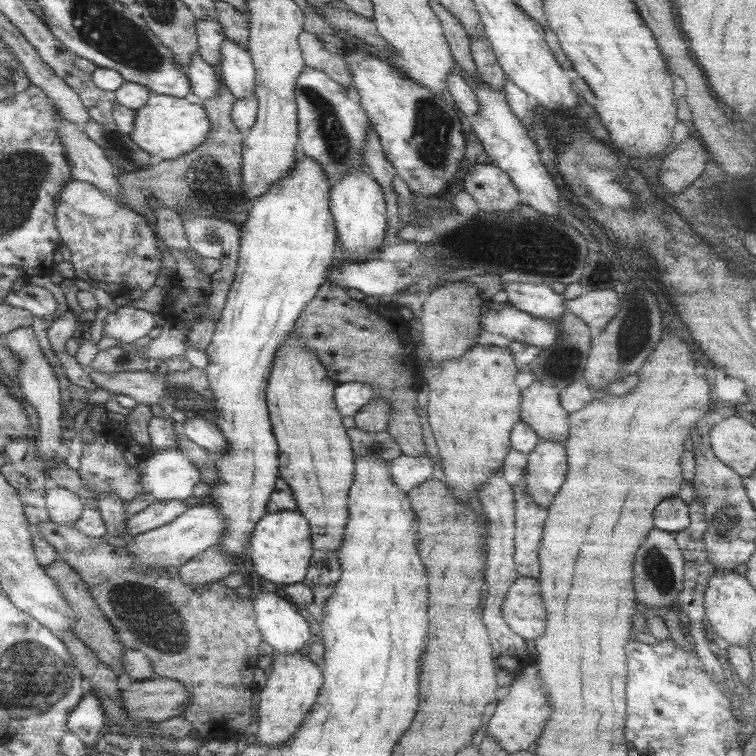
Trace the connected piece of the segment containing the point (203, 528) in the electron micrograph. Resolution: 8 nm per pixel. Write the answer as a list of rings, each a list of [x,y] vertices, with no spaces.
[[[205,502],[203,506],[187,508],[187,512],[183,512],[179,518],[171,520],[169,524],[165,524],[161,528],[153,528],[149,532],[135,536],[135,542],[127,544],[127,554],[135,556],[135,560],[141,566],[161,564],[161,566],[177,566],[179,568],[187,560],[205,552],[207,548],[219,546],[223,532],[225,532],[223,512],[219,512],[219,508],[215,508],[215,504]]]

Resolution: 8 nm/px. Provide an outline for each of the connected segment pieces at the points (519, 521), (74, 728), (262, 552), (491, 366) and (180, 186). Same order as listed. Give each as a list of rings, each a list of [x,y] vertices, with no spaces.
[[[525,472],[523,480],[513,486],[515,496],[515,572],[519,576],[537,578],[539,564],[537,564],[537,542],[541,536],[541,528],[545,522],[545,508],[533,504],[525,494]]]
[[[83,680],[81,686],[83,686],[83,696],[67,716],[67,732],[75,734],[81,740],[81,746],[85,746],[85,752],[93,754],[97,746],[97,734],[103,732],[105,710],[101,706],[99,696],[95,696],[95,690],[91,688],[91,684]]]
[[[275,512],[265,514],[253,528],[249,536],[249,560],[251,560],[251,572],[255,572],[259,578],[277,584],[277,588],[285,588],[283,592],[297,608],[307,608],[315,602],[313,590],[303,584],[303,578],[307,574],[309,562],[311,562],[311,528],[303,514],[299,512]]]
[[[477,344],[469,352],[465,352],[465,356],[447,360],[439,368],[425,366],[421,372],[423,384],[427,384],[427,388],[429,388],[425,412],[427,412],[429,428],[435,438],[435,446],[437,446],[437,454],[439,454],[439,468],[443,470],[441,484],[445,484],[449,488],[451,496],[465,508],[469,506],[469,498],[473,498],[473,496],[479,498],[479,490],[483,488],[483,484],[487,484],[487,480],[491,480],[493,476],[497,476],[501,472],[503,460],[505,460],[507,452],[511,450],[509,436],[511,436],[513,426],[521,420],[521,414],[519,414],[521,390],[513,384],[515,374],[519,374],[515,370],[515,366],[517,364],[507,348]]]
[[[223,80],[219,82],[221,86],[217,96],[201,104],[209,116],[211,132],[207,134],[207,140],[199,148],[175,160],[155,160],[143,170],[117,174],[123,198],[133,212],[151,214],[147,196],[153,196],[169,210],[179,214],[185,222],[193,218],[219,218],[219,220],[229,220],[229,224],[235,224],[237,228],[245,224],[249,216],[249,202],[243,198],[243,186],[241,186],[243,134],[231,122],[235,96],[225,88]]]

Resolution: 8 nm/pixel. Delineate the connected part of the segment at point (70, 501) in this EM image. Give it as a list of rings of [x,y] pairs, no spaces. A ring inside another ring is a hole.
[[[49,486],[45,492],[45,510],[47,510],[49,522],[53,524],[73,526],[79,520],[83,508],[85,506],[81,504],[81,498],[65,488]]]

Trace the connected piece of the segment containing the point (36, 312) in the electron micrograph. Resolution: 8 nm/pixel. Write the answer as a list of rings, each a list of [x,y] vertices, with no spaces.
[[[25,284],[19,292],[9,290],[9,294],[3,298],[3,304],[25,310],[37,320],[53,318],[55,310],[57,310],[57,302],[45,288],[37,288],[37,286],[29,286],[29,284]]]

